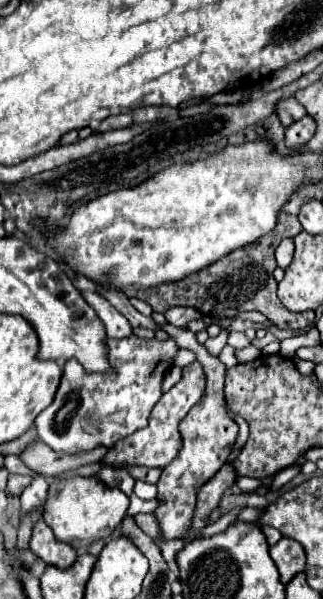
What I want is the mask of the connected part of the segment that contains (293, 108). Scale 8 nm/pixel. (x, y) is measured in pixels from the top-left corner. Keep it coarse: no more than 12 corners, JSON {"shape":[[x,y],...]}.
{"shape":[[287,97],[277,101],[277,117],[287,129],[307,115],[305,107]]}

